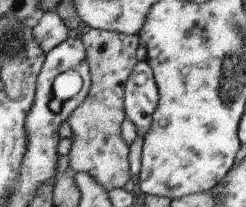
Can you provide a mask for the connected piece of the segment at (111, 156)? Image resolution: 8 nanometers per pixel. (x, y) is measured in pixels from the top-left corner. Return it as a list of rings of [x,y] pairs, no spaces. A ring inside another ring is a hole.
[[[89,29],[80,41],[86,52],[86,61],[90,74],[90,87],[83,102],[66,120],[71,129],[71,148],[69,166],[75,173],[87,173],[106,191],[121,189],[134,177],[127,164],[128,146],[121,137],[121,122],[124,113],[124,84],[131,74],[131,69],[138,63],[135,54],[139,46],[138,36],[124,35],[113,31]]]

